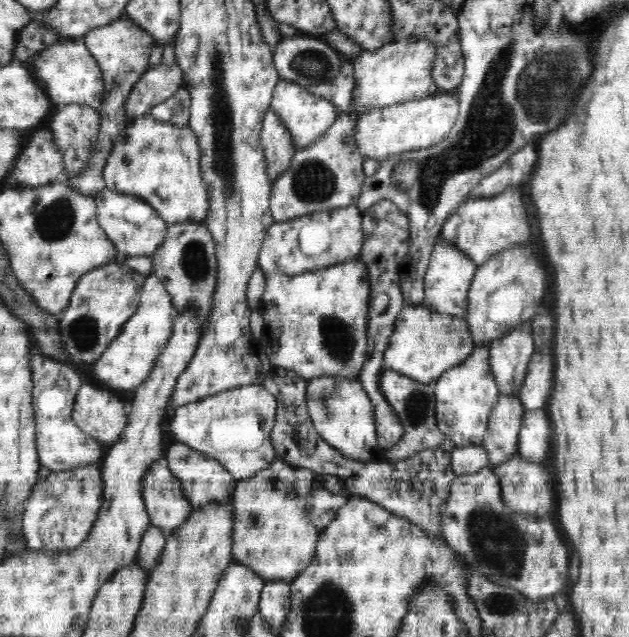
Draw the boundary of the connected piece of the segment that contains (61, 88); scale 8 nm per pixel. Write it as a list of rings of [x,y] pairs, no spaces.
[[[69,39],[69,41],[55,43],[45,51],[34,55],[28,63],[32,74],[42,84],[53,104],[58,106],[81,104],[96,110],[102,107],[103,98],[108,91],[105,89],[101,70],[95,58],[81,40]]]

